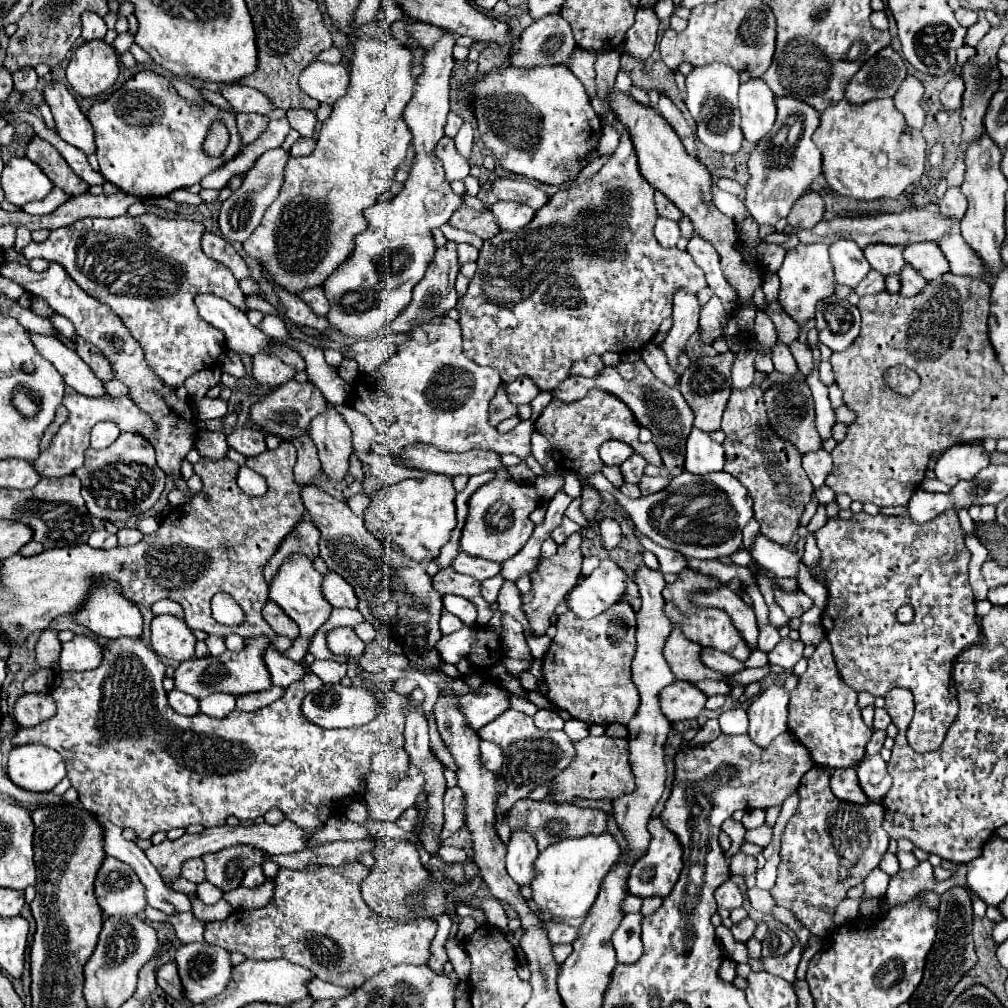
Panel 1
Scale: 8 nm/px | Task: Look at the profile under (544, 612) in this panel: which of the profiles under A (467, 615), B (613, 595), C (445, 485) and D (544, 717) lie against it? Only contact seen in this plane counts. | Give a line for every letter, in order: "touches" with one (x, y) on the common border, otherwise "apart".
A: apart
B: touches (572, 587)
C: apart
D: apart

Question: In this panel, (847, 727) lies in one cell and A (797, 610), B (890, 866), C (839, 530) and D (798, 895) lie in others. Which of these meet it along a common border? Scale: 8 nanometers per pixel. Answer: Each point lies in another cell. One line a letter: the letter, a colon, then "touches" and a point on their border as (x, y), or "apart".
A: apart
B: apart
C: touches (838, 667)
D: touches (823, 766)

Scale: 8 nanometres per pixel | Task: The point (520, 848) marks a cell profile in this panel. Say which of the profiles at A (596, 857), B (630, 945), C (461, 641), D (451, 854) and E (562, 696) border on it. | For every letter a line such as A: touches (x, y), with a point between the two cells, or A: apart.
A: touches (532, 868)
B: apart
C: apart
D: apart
E: apart

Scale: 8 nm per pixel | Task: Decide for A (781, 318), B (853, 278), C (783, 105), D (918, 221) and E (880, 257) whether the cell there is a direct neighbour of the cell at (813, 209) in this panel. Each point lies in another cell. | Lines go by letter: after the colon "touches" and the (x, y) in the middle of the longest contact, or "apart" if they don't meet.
A: apart
B: apart
C: touches (795, 203)
D: touches (818, 223)
E: apart

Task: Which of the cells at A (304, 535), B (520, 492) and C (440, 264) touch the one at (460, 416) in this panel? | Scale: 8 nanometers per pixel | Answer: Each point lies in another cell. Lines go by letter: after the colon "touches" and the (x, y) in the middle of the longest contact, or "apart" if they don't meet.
A: apart
B: apart
C: touches (427, 321)

